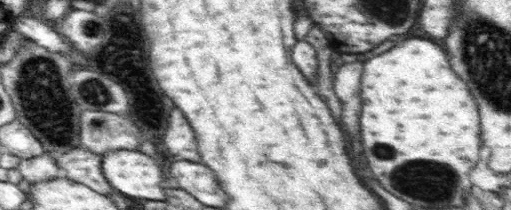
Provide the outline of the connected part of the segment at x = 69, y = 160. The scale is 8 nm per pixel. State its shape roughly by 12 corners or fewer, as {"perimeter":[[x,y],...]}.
{"perimeter":[[83,148],[57,160],[65,177],[89,188],[116,192],[102,173],[102,160]]}

